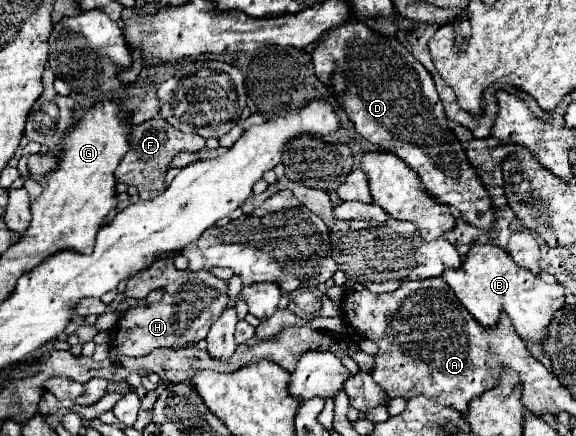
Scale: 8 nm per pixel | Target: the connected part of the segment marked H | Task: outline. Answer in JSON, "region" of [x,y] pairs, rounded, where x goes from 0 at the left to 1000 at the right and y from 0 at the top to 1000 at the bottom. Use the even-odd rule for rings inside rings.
{"region":[[[278,592],[278,596],[271,596],[271,601],[264,606],[264,610],[257,610],[257,619],[250,619],[250,624],[243,624],[243,628],[236,633],[236,638],[226,638],[226,642],[222,642],[222,651],[219,651],[219,665],[215,665],[215,674],[219,674],[222,683],[250,683],[252,686],[257,679],[257,674],[264,670],[264,665],[281,665],[281,670],[285,670],[285,679],[281,679],[281,688],[278,688],[278,693],[271,693],[271,697],[264,697],[264,702],[260,697],[250,695],[250,702],[243,697],[243,702],[236,702],[236,706],[226,706],[226,711],[222,711],[222,716],[219,716],[219,720],[215,720],[215,725],[212,725],[208,734],[205,734],[205,748],[201,748],[201,766],[198,766],[198,775],[194,775],[193,805],[196,794],[200,796],[198,805],[201,805],[203,814],[224,817],[224,819],[245,819],[245,817],[253,817],[253,812],[260,812],[260,807],[264,807],[264,803],[271,803],[271,798],[323,798],[323,794],[337,794],[340,784],[347,784],[347,780],[354,780],[354,775],[361,771],[361,757],[365,757],[365,748],[368,748],[368,739],[375,739],[375,729],[378,729],[378,725],[382,725],[382,720],[389,716],[389,706],[392,706],[392,697],[396,697],[396,688],[399,688],[399,683],[392,679],[392,661],[396,661],[396,656],[392,656],[392,642],[378,642],[378,638],[368,631],[363,622],[347,619],[347,622],[335,624],[326,617],[306,619],[306,615],[302,615],[302,606],[299,606],[299,592]]]}

